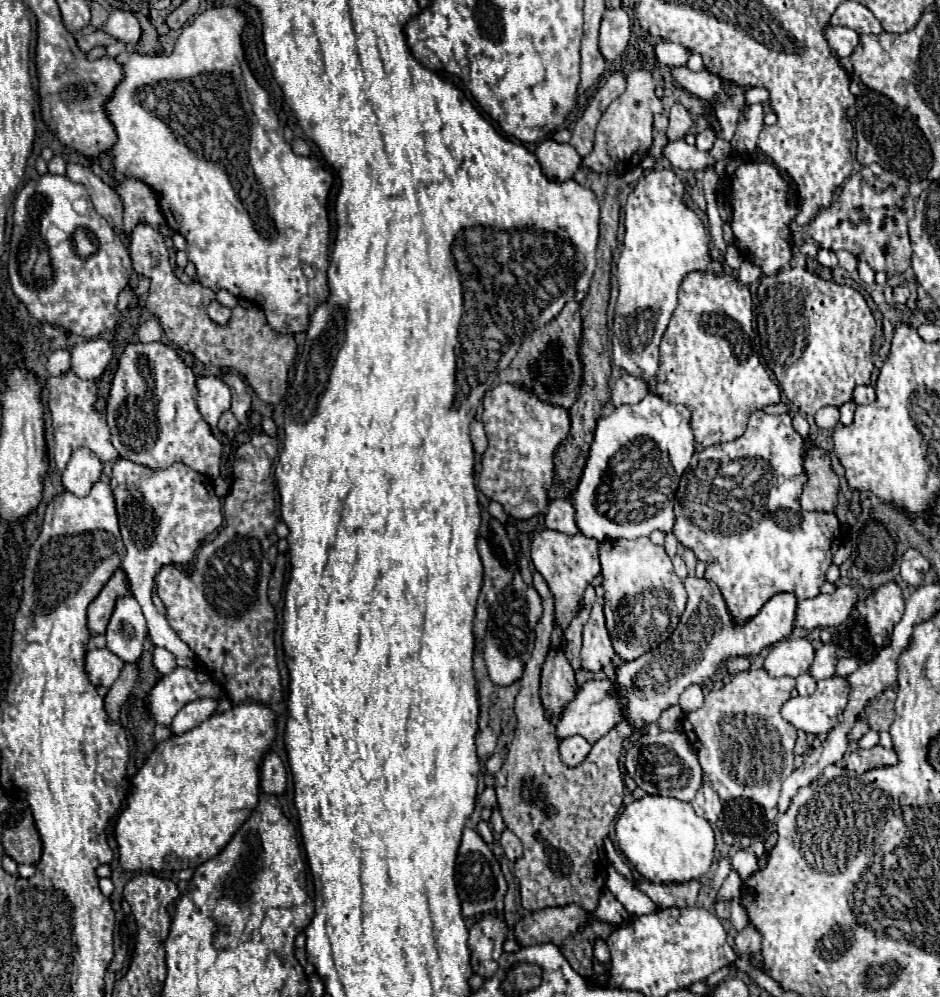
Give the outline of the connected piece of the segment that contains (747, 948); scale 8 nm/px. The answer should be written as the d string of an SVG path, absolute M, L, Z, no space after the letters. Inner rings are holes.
M750 924L742 932L738 932L738 936L736 936L736 954L738 954L738 958L734 962L736 970L746 972L746 974L748 974L748 970L752 970L750 956L760 952L760 942L762 942L762 938L760 938L758 930Z

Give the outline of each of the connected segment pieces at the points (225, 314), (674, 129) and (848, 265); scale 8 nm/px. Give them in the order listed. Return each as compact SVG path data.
M214 300L214 302L210 302L210 306L208 306L208 316L210 316L216 324L226 326L228 320L230 320L230 316L232 316L232 310L226 308L226 306L222 306L222 304L218 304L218 302Z
M674 104L670 110L670 124L668 124L668 138L670 140L678 140L684 138L692 126L692 118L690 112L682 106L682 104Z
M840 250L840 252L836 252L836 258L838 258L840 266L842 266L842 268L846 268L848 272L854 272L854 270L856 270L856 262L858 262L858 258L856 258L852 252Z

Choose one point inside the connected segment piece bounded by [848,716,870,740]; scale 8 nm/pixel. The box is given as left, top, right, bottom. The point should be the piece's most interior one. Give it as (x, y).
(861, 727)

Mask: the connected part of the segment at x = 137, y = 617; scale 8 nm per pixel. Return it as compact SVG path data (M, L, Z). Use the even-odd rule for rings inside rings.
M128 594L116 600L116 608L106 628L106 648L124 662L136 662L142 654L148 626L138 600Z

